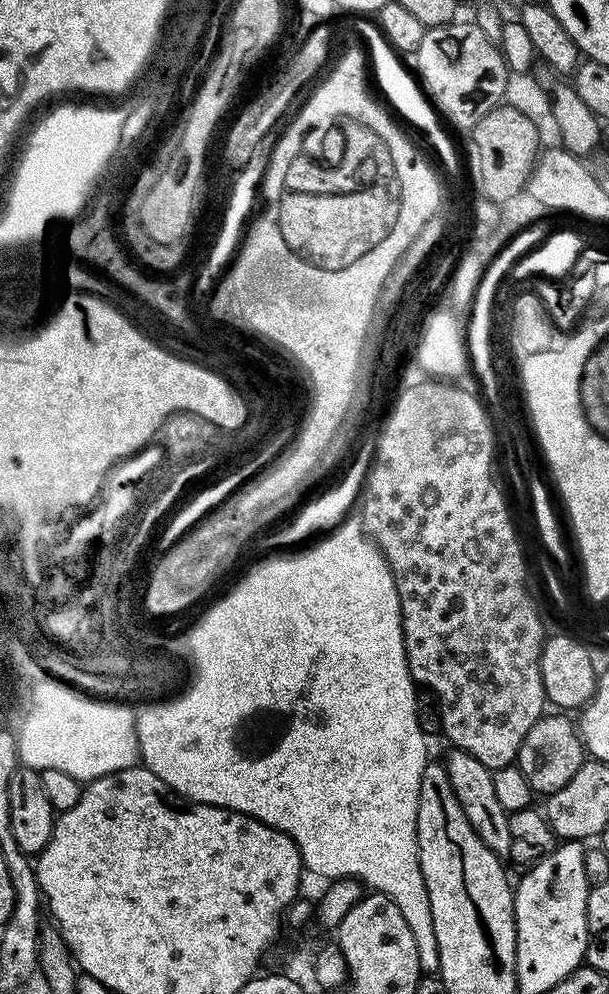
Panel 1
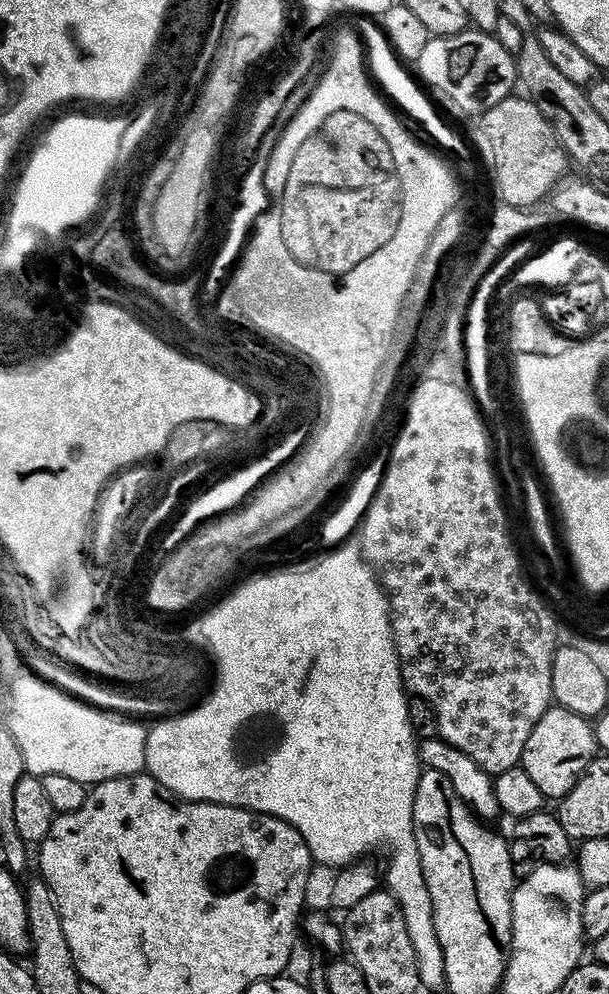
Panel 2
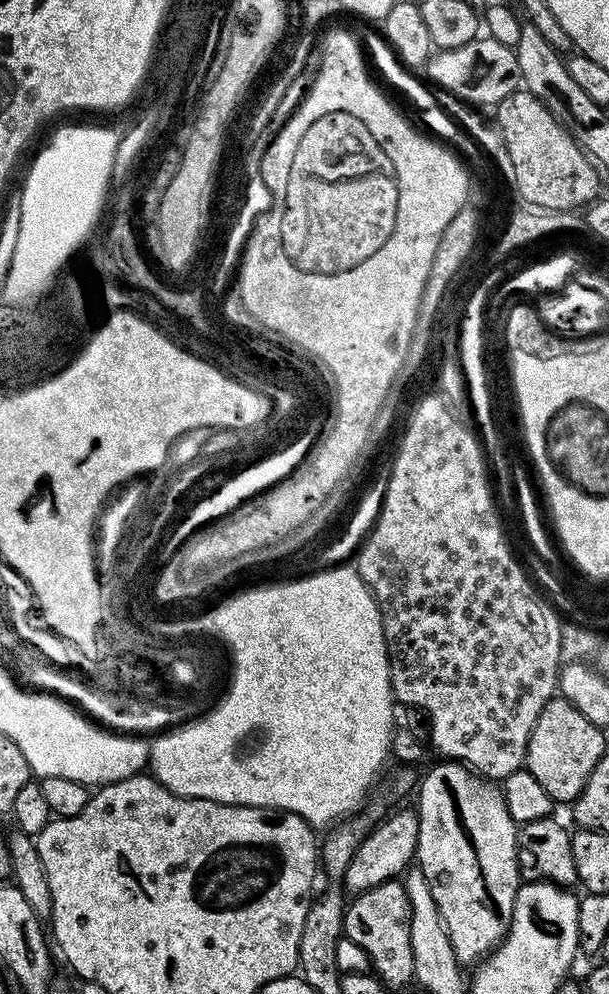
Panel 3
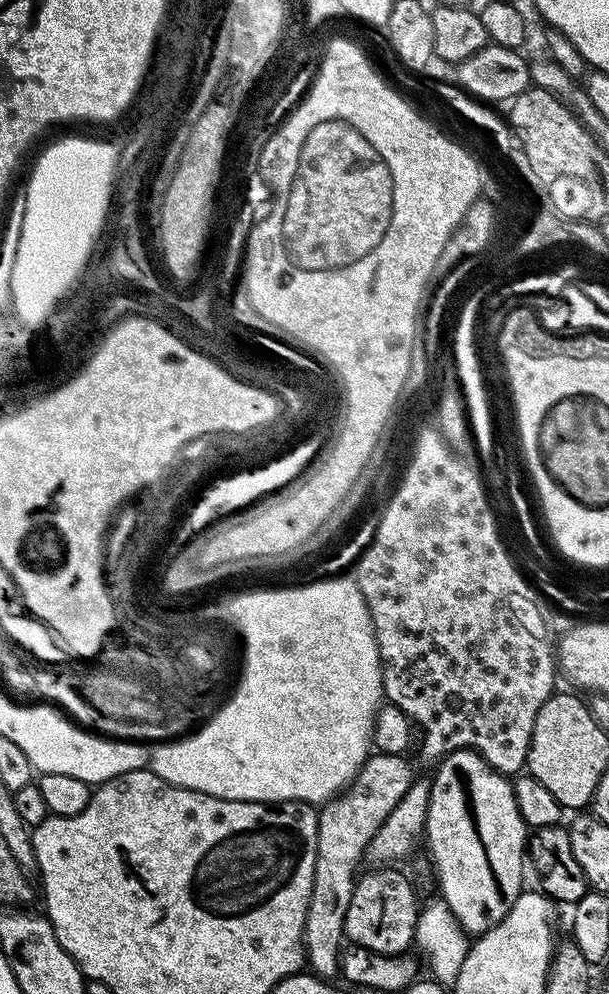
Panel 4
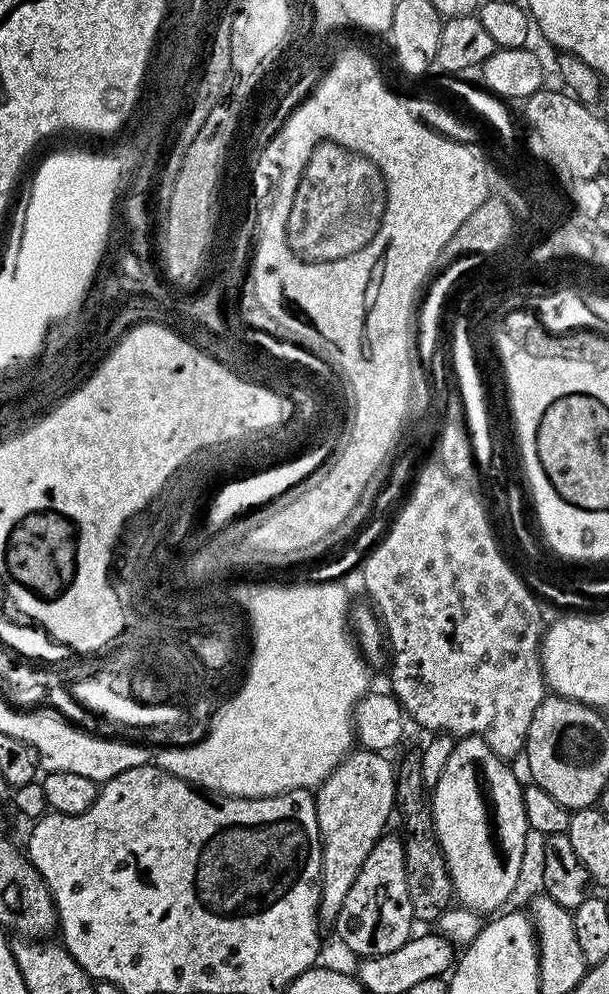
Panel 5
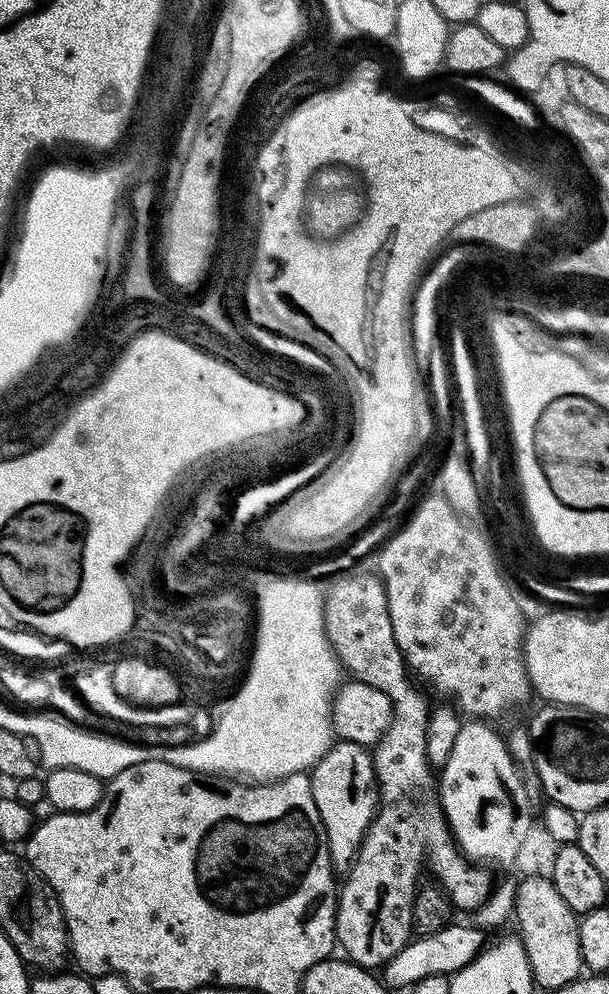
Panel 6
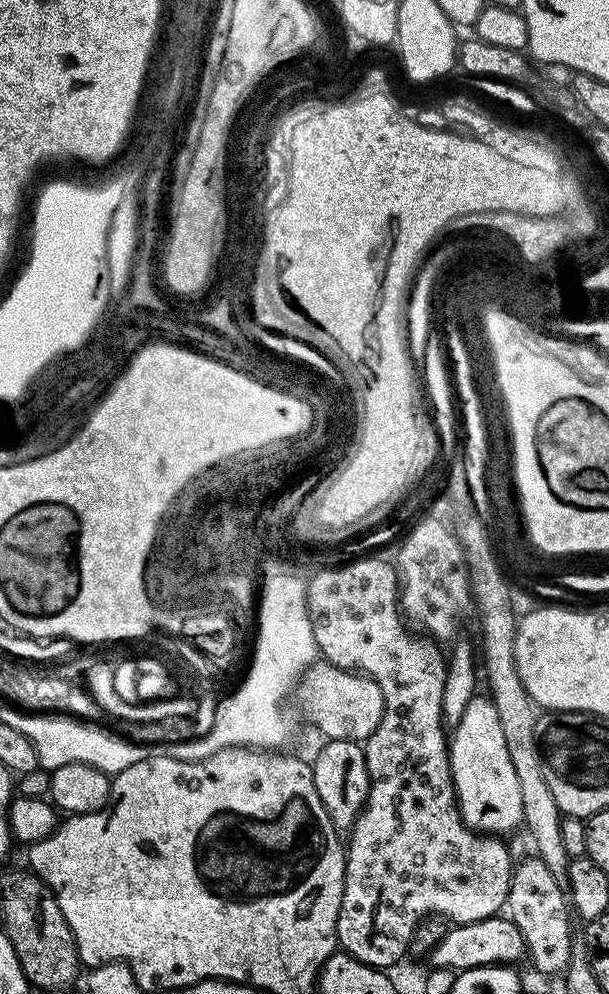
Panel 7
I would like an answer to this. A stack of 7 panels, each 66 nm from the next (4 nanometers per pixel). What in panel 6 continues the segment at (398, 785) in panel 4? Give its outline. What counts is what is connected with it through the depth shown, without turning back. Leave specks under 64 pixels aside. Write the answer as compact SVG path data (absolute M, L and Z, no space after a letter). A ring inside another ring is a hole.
M349 740L333 743L328 753L310 770L310 779L314 803L318 805L318 814L322 814L333 869L340 874L347 873L380 803L371 751L365 745Z

